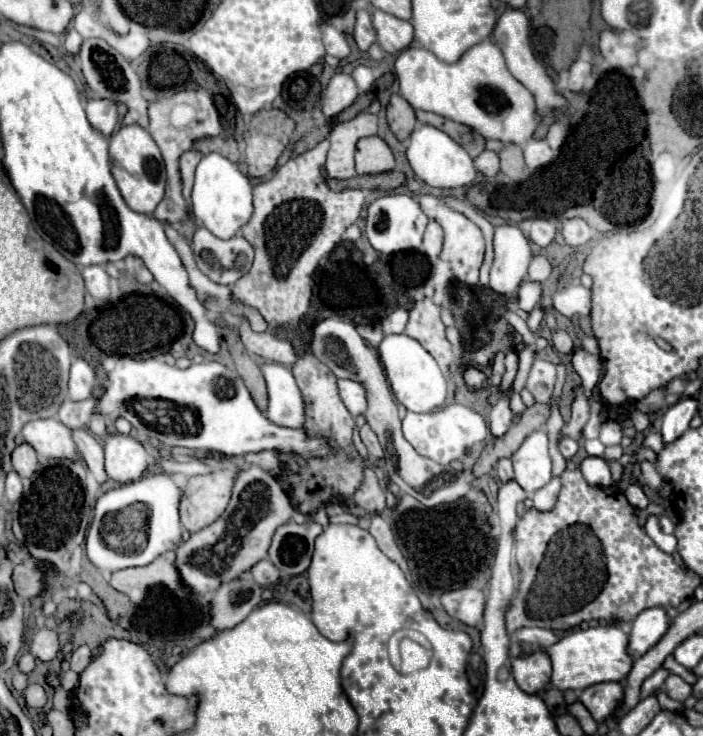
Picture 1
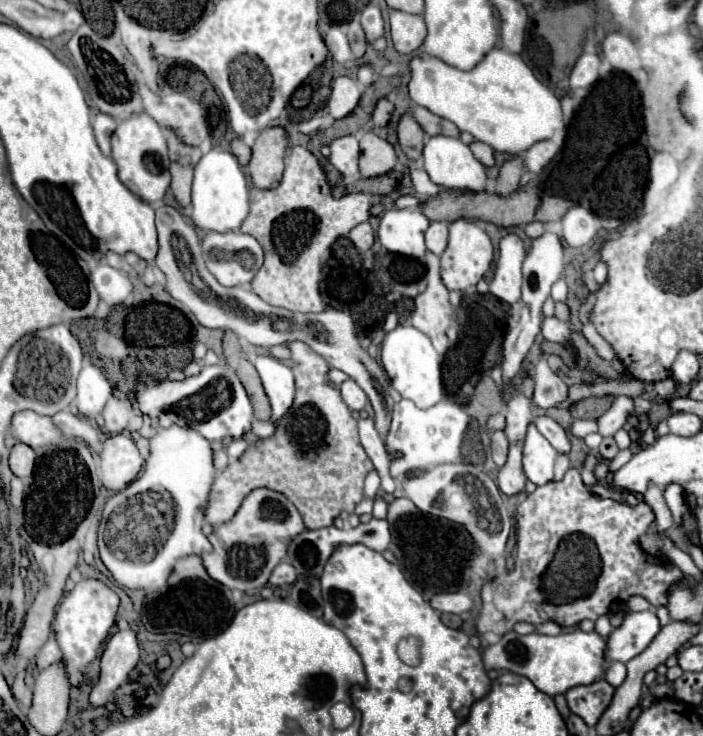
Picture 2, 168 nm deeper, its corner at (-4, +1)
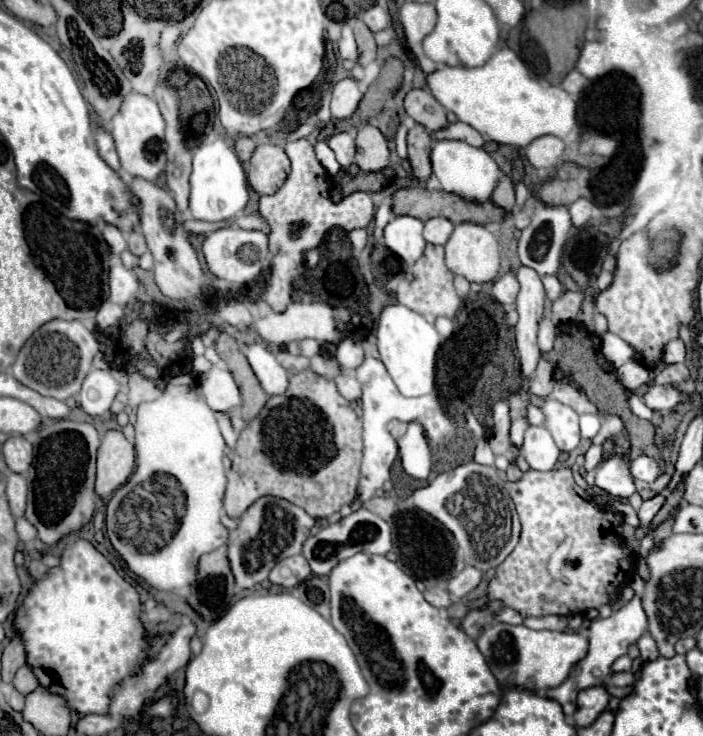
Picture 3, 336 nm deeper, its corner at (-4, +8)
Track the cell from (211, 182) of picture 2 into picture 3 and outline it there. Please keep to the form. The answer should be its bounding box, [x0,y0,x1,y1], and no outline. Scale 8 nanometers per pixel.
[189,138,249,222]

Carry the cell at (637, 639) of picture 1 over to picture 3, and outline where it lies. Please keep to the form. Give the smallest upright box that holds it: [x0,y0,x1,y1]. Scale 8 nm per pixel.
[547,596,649,716]

